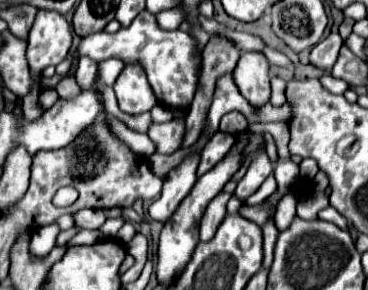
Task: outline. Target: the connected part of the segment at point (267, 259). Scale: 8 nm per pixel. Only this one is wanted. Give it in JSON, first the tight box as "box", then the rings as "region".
{"box":[262,220,278,268],"region":[[[270,220],[268,224],[264,224],[262,228],[264,232],[264,268],[270,268],[272,264],[272,252],[274,252],[274,246],[276,246],[276,240],[278,240],[278,230],[274,226],[274,220]]]}

